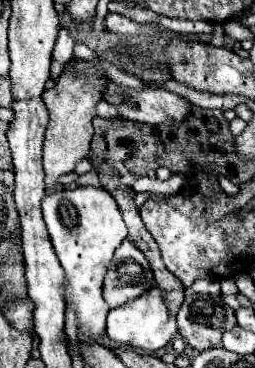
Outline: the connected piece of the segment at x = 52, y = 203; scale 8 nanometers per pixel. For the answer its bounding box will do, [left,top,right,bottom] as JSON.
[43,186,127,338]

